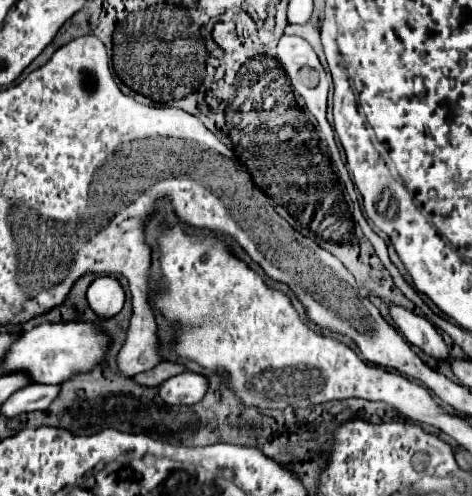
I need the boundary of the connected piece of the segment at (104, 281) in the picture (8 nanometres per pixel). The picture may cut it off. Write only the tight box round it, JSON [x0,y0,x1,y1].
[87,275,125,319]

